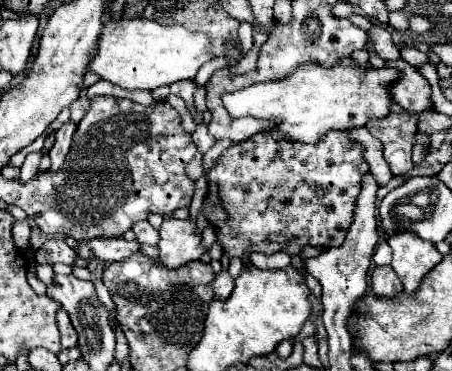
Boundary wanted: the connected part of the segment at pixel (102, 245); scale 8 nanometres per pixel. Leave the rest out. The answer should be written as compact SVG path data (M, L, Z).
M116 237L116 239L92 239L88 241L92 253L106 261L106 263L112 263L112 261L122 261L130 255L134 255L136 251L140 251L140 243L134 239L134 241L126 241L124 237Z

